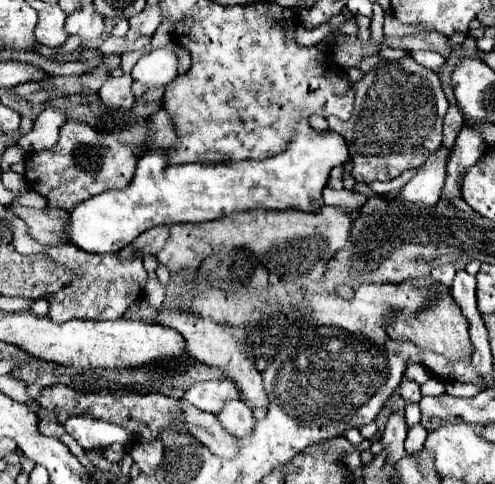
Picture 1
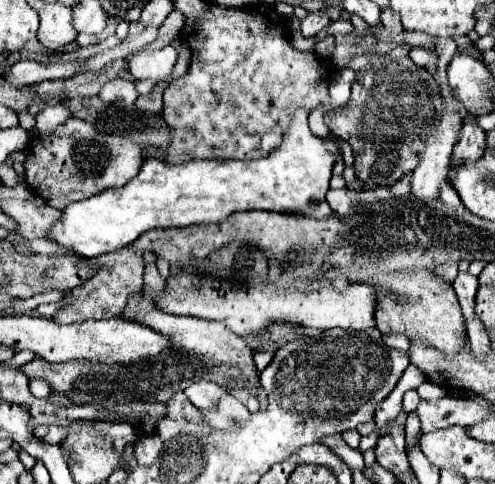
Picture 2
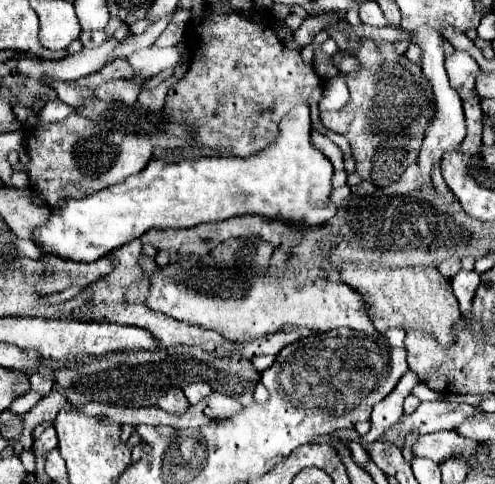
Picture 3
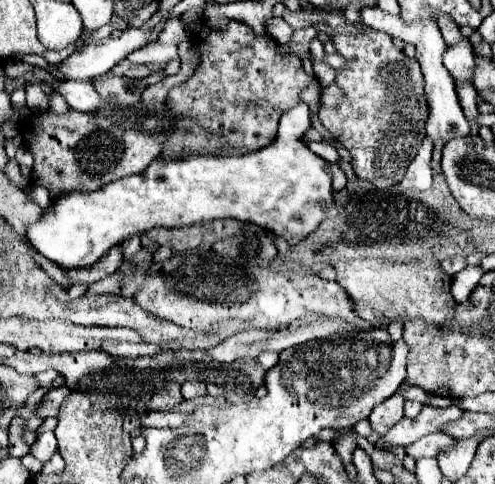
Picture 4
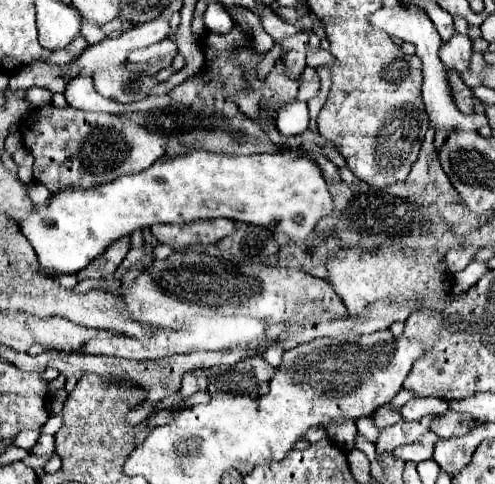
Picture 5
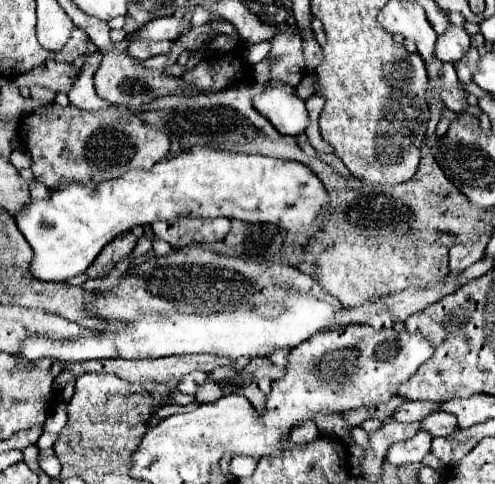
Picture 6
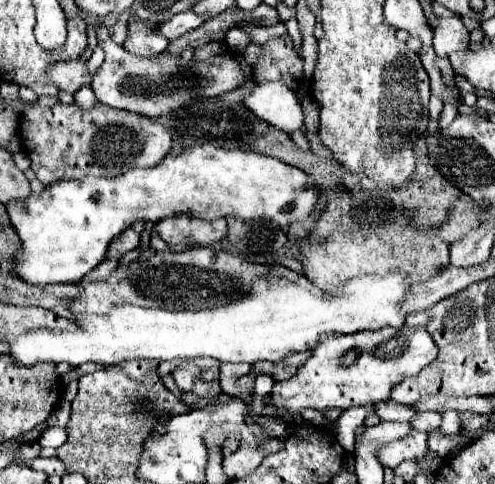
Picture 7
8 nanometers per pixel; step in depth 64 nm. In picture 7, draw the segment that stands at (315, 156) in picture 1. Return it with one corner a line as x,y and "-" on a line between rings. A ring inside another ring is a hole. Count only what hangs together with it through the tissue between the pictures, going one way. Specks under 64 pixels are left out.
262,82
262,84
252,86
252,88
244,94
244,106
246,106
246,108
252,106
252,112
258,118
288,134
301,129
302,124
304,124
302,106
300,106
296,94
294,94
288,86
284,86
284,84
280,84
280,82
-
210,144
190,146
178,156
168,154
154,168
132,168
116,178
84,176
82,180
58,180
46,186
40,194
30,194
24,200
12,200
12,204
6,204
10,222
20,238
20,252
16,252
14,258
14,274
28,284
72,284
82,280
90,270
104,262
112,238
130,228
136,220
160,222
176,214
190,214
204,220
216,220
222,216
238,216
242,220
268,218
280,226
288,226
296,220
306,220
316,200
318,192
308,174
276,158
256,152
224,150

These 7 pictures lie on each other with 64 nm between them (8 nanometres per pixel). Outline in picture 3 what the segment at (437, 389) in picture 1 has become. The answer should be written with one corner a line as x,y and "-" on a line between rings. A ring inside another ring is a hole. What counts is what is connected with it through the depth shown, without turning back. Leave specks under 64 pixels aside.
424,384
414,386
414,388
412,388
412,394
414,394
420,402
424,402
424,400
440,400
440,398
442,398
440,392
434,392
434,390
430,390
428,386
424,386

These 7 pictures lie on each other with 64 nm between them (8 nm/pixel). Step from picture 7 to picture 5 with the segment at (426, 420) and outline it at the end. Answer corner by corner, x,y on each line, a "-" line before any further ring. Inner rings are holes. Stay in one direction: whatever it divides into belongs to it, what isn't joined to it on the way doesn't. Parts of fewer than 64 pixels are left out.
448,410
442,416
434,416
432,420
432,432
438,434
440,438
452,438
452,436
462,436
466,434
472,426
476,426
478,422
472,422
466,414
458,414
454,410

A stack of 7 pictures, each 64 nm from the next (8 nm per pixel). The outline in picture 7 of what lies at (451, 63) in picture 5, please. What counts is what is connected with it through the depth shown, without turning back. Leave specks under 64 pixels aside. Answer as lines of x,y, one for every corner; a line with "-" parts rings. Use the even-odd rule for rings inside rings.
438,16
438,26
434,28
434,50
438,56
448,56
456,50
466,50
470,42
470,32
458,16

